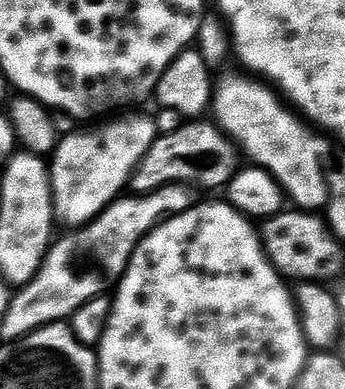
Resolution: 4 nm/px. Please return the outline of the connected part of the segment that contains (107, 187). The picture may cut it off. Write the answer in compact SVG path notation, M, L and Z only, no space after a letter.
M129 112L112 120L102 121L94 130L81 130L78 134L69 134L60 139L51 154L51 181L53 183L53 209L56 217L66 222L66 227L80 228L86 222L93 221L110 202L130 185L131 175L143 160L157 137L157 123L152 117L141 112Z

